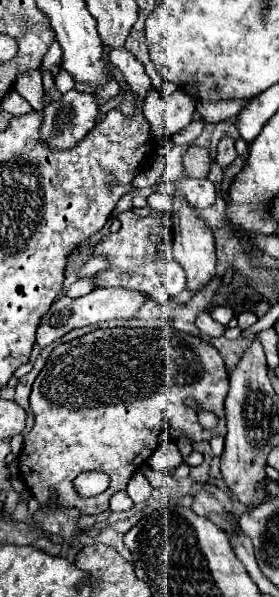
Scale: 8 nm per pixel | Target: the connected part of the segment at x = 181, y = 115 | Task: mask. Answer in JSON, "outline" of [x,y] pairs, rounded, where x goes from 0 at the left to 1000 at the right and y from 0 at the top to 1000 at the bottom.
{"outline":[[[620,154],[599,164],[591,178],[591,231],[613,235],[634,221],[649,221],[663,211],[692,204],[692,188],[706,178],[706,164],[670,161],[670,154]]]}

